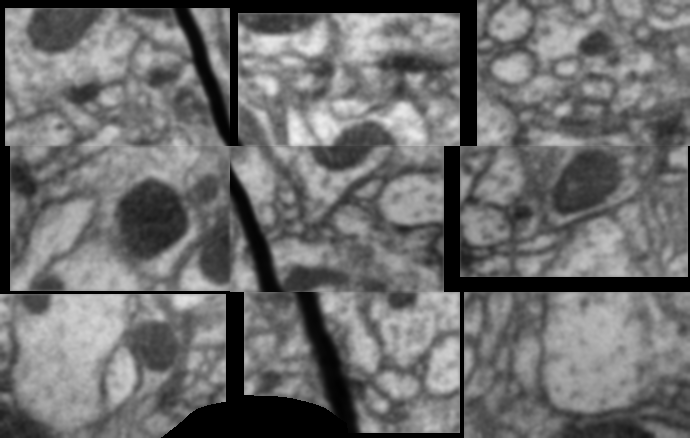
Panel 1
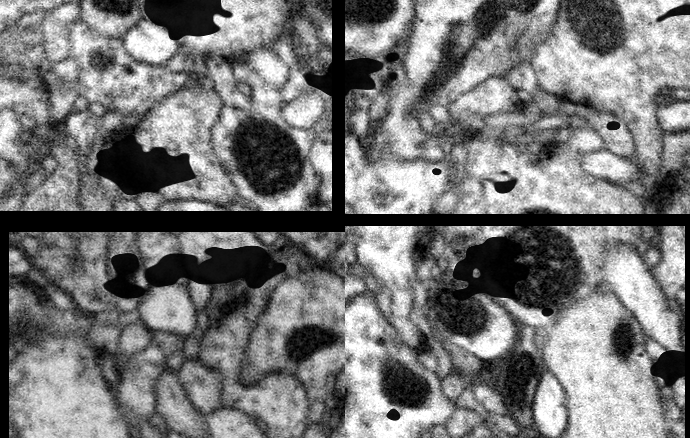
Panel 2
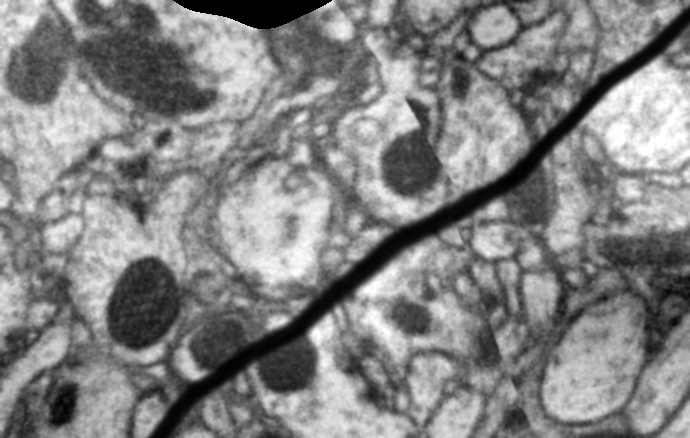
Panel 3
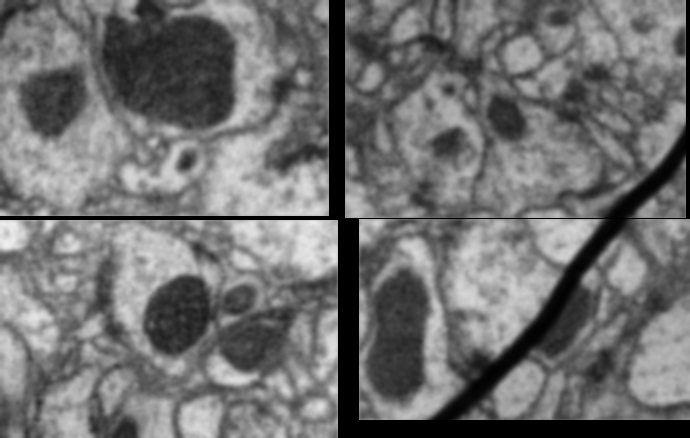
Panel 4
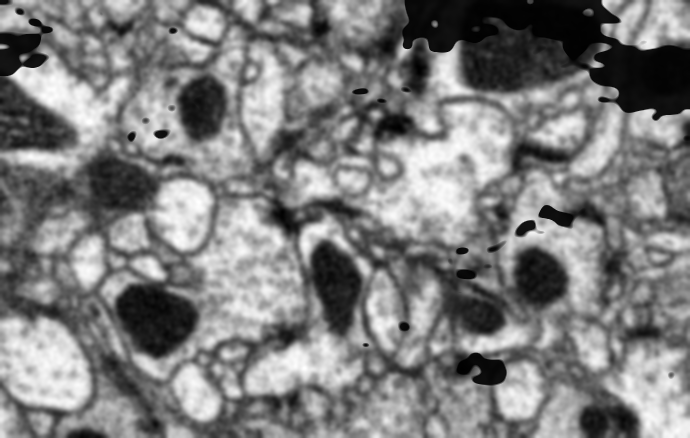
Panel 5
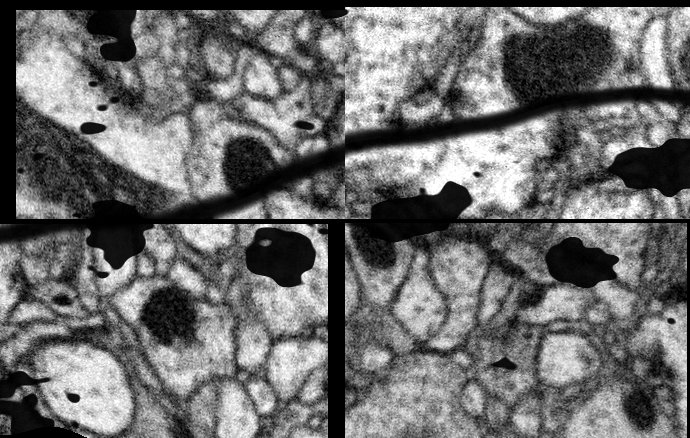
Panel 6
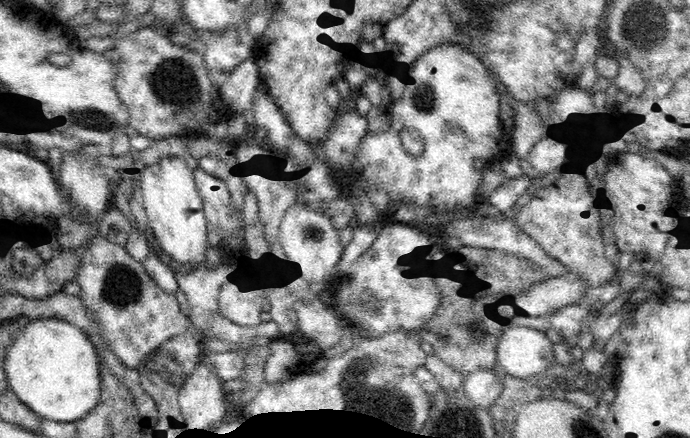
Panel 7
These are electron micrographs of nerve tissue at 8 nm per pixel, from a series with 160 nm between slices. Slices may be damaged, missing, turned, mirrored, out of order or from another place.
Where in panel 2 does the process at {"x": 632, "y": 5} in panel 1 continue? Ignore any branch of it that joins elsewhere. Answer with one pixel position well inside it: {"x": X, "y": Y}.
{"x": 54, "y": 26}

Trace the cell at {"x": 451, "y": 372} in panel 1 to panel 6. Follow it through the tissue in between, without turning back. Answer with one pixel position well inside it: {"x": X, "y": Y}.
{"x": 237, "y": 423}

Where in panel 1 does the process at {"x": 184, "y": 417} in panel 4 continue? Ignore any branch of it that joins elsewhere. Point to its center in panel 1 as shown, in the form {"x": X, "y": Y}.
{"x": 122, "y": 378}

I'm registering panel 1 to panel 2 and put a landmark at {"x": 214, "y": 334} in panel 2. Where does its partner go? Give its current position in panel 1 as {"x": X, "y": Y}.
{"x": 433, "y": 268}

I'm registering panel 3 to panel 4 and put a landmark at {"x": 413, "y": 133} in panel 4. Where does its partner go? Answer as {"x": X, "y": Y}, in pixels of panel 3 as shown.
{"x": 382, "y": 135}

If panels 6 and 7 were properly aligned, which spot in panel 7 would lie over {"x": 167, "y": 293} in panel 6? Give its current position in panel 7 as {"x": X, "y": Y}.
{"x": 134, "y": 273}

